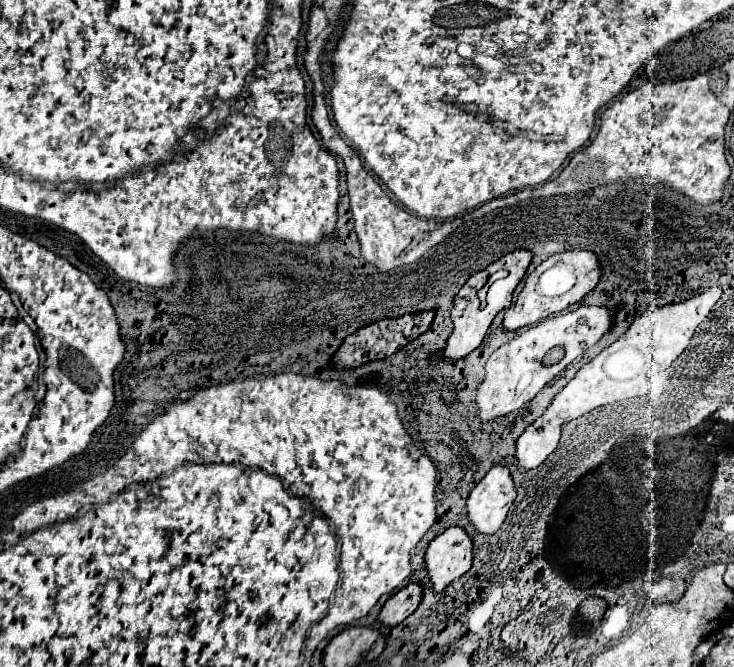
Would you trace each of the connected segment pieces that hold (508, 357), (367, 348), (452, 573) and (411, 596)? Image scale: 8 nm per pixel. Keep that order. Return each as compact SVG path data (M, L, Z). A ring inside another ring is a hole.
M580 306L574 312L562 316L550 316L544 322L526 328L522 334L500 346L488 358L486 378L478 388L478 396L476 396L478 418L482 422L488 422L526 406L544 388L544 384L548 384L560 370L564 370L584 350L594 346L610 330L610 326L612 326L612 312L606 306ZM554 346L564 346L566 356L560 362L546 366L544 356Z
M428 310L428 312L404 314L404 316L400 316L400 318L382 318L382 320L378 320L378 322L372 322L372 324L360 328L358 332L350 334L350 336L342 342L340 350L336 352L336 356L334 356L332 360L334 360L334 364L336 364L338 368L356 368L356 366L362 366L362 364L372 362L372 360L376 360L376 358L386 358L388 354L394 354L394 352L398 352L400 348L404 348L404 346L406 346L410 340L414 340L416 336L424 334L424 332L430 328L432 320L434 320L434 310L432 310L432 312Z
M450 526L426 550L426 568L436 592L460 578L472 566L472 540L460 526Z
M408 584L406 588L398 590L394 596L388 598L384 608L380 610L378 620L386 626L400 624L418 608L420 600L422 600L422 586L420 584Z

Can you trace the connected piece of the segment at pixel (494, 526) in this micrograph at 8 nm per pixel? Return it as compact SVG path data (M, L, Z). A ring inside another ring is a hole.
M504 464L492 466L468 496L466 512L480 534L494 534L516 500L516 486Z

